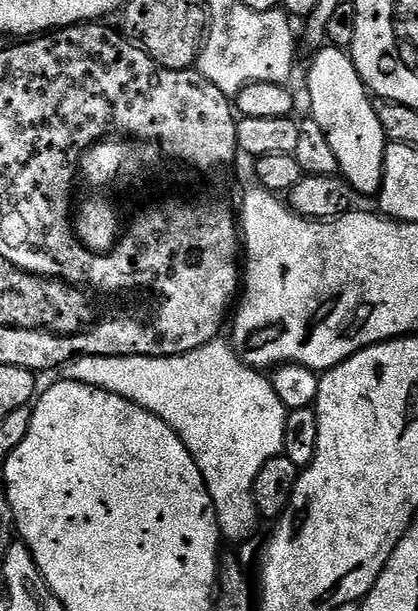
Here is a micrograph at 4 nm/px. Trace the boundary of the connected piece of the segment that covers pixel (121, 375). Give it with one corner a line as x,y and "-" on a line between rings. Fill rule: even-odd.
216,339
181,357
77,357
65,369
66,380
92,385
121,395
157,415
185,443
215,504
222,540
247,541
261,524
255,502
255,480
269,459
280,456
289,410
260,370
246,365
226,340

